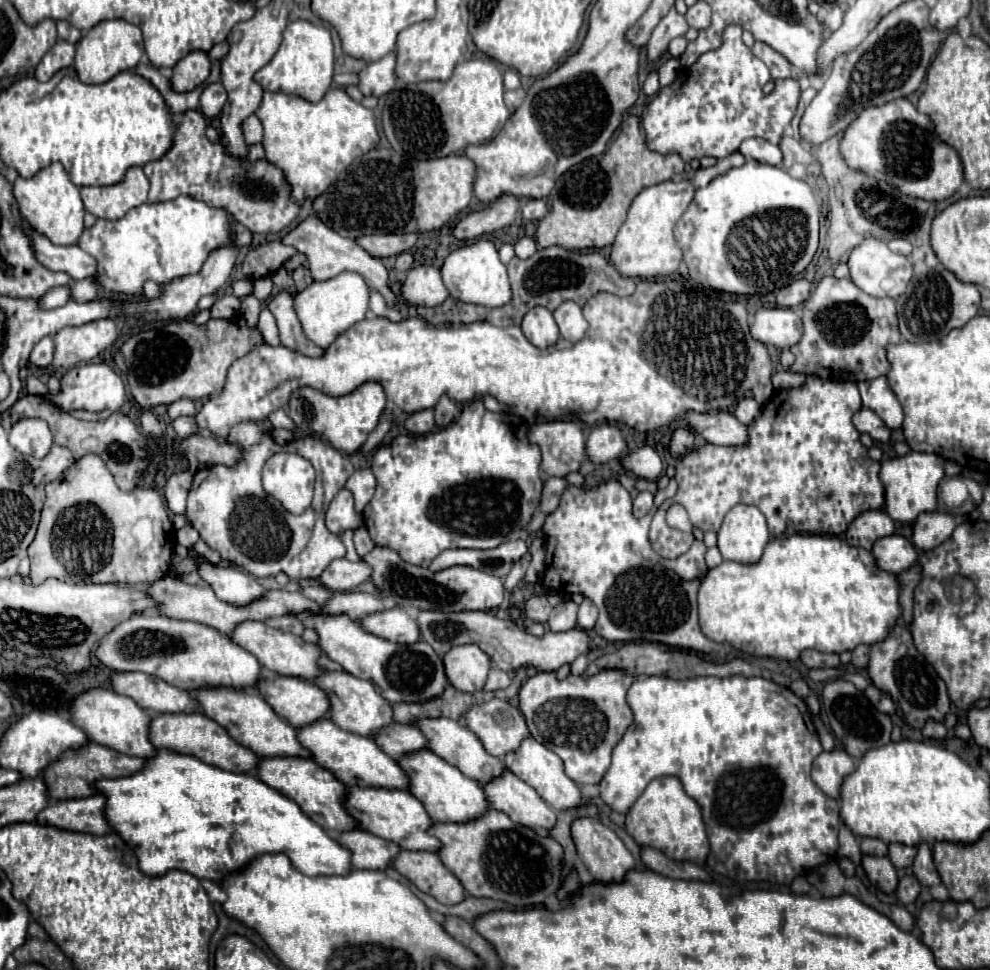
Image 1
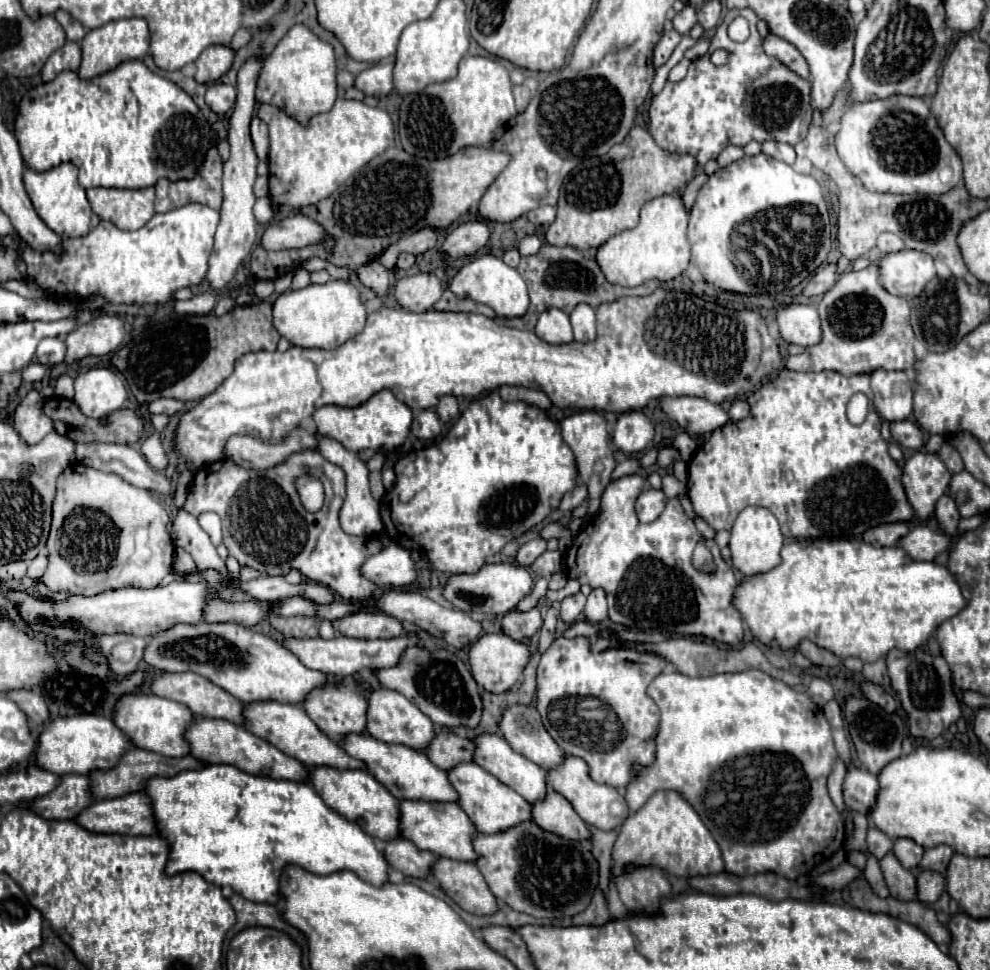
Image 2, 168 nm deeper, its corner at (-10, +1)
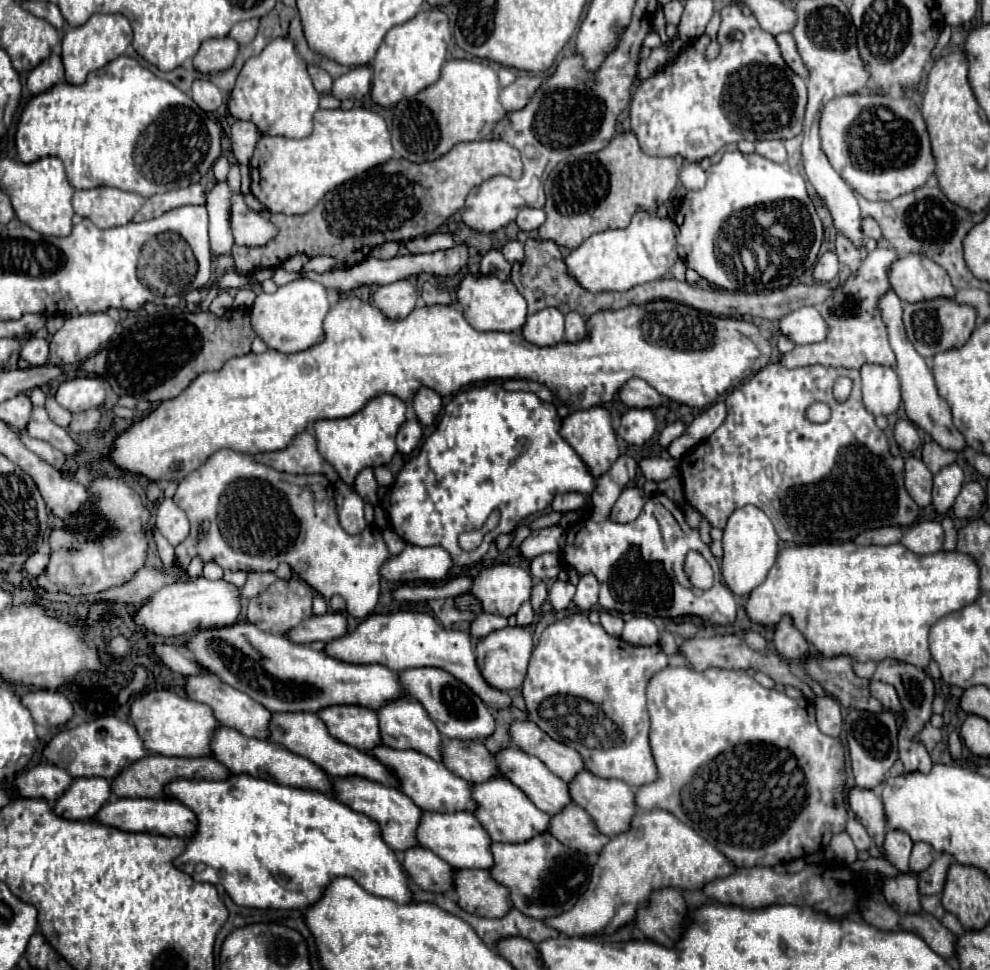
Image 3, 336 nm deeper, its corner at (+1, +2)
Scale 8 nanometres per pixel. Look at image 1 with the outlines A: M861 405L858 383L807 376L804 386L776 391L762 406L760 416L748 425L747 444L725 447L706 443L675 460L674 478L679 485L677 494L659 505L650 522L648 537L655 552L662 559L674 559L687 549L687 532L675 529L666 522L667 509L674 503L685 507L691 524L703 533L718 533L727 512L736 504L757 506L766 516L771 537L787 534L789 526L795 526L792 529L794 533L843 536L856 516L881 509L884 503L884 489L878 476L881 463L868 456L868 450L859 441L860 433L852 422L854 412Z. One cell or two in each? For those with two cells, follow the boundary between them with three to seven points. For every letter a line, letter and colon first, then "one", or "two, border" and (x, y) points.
A: one

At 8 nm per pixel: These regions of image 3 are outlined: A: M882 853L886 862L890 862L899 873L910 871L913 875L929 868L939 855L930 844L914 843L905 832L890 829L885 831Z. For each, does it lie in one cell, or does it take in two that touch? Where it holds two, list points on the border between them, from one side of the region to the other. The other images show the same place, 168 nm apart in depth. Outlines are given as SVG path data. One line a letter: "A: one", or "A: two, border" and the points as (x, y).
A: two, border (915, 843), (908, 858), (909, 870)

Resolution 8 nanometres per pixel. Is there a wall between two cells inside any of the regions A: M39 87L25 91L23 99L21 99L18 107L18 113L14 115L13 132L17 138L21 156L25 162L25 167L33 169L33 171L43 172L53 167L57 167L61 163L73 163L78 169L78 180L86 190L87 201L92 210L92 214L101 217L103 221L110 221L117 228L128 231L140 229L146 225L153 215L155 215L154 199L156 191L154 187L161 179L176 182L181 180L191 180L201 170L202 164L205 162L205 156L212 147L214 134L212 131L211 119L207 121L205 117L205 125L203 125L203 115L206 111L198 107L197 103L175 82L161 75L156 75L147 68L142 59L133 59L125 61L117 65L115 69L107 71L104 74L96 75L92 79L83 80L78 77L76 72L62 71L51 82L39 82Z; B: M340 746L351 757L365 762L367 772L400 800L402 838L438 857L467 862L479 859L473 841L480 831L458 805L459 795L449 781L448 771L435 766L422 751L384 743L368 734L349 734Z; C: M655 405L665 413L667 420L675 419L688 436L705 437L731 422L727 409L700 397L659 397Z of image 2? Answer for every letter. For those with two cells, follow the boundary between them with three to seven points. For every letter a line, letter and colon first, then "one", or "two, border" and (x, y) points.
A: two, border (153, 187), (128, 189), (96, 186), (86, 190)
B: two, border (400, 800), (429, 800), (457, 802)
C: one

